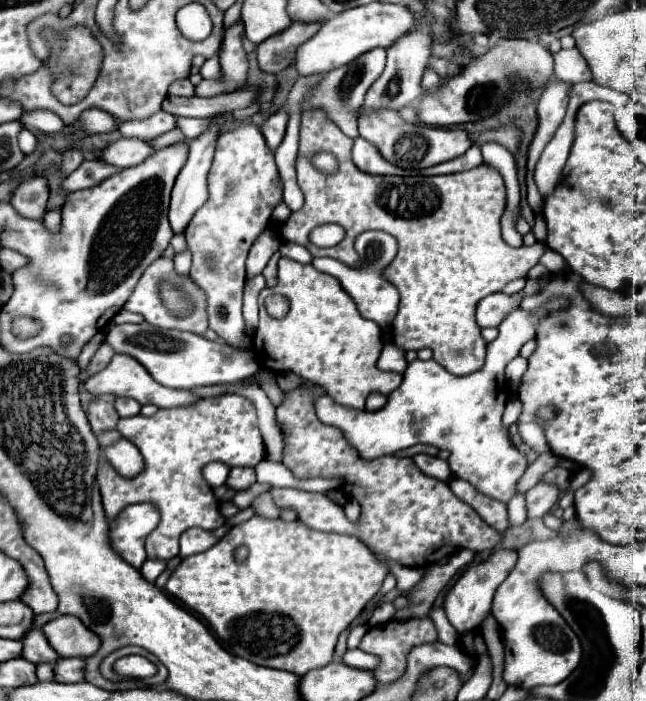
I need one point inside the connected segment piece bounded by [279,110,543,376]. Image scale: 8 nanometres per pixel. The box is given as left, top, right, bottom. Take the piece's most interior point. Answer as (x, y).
(451, 255)

